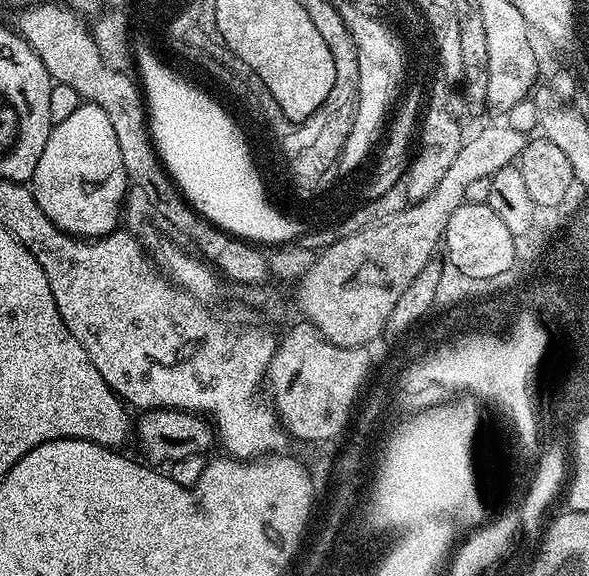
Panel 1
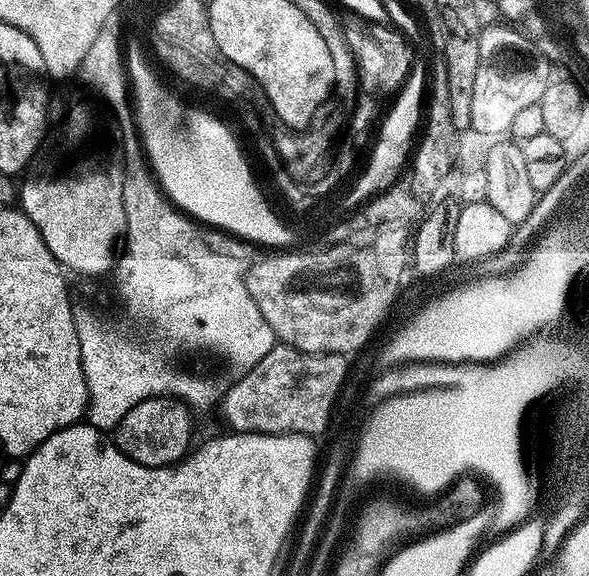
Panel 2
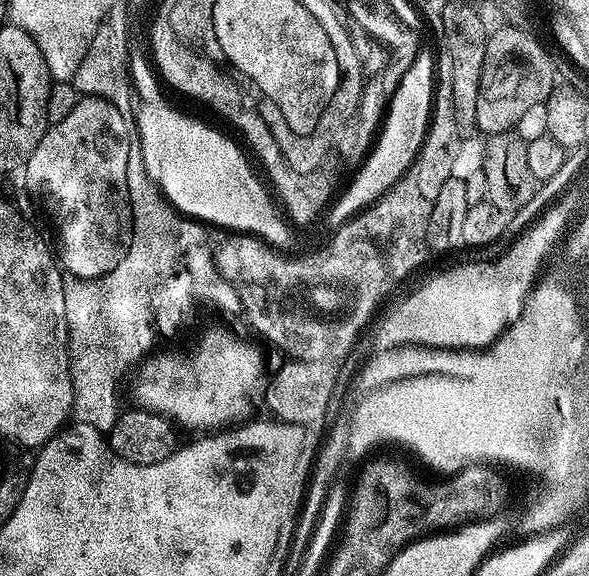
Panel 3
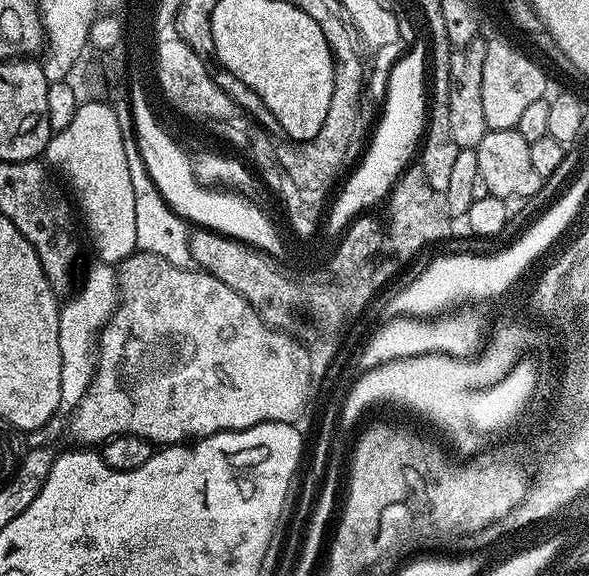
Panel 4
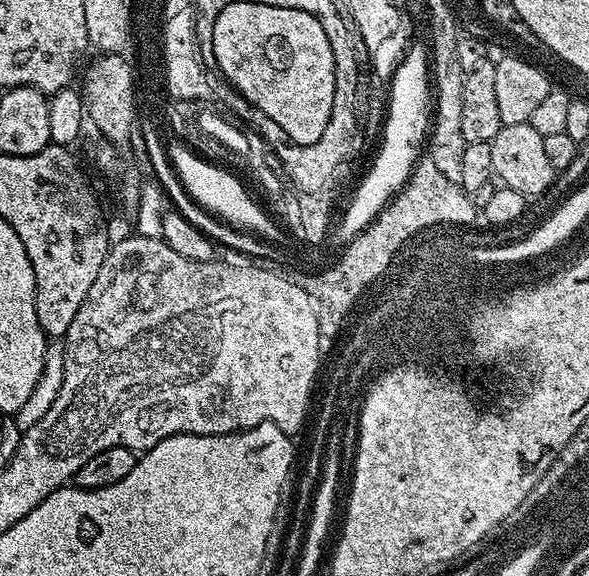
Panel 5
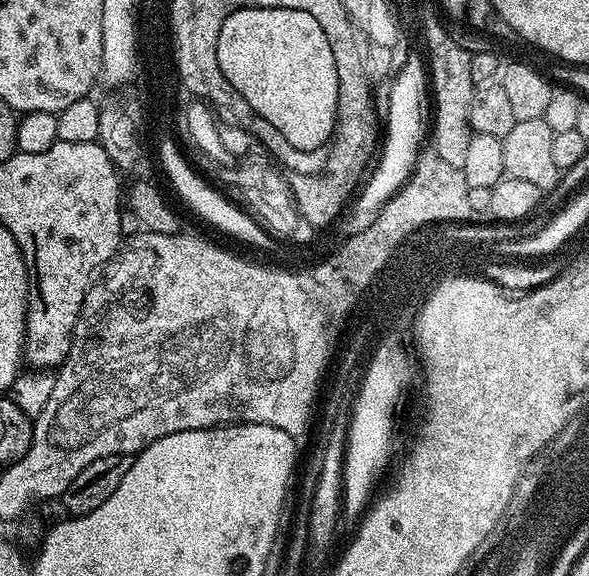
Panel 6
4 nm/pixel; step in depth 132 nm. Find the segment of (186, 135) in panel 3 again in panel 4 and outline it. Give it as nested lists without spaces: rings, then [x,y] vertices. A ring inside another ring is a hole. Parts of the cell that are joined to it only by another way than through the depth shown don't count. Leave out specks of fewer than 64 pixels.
[[[133,110],[132,121],[135,123],[138,146],[146,164],[147,173],[158,186],[164,201],[185,221],[199,227],[208,228],[223,236],[242,241],[259,252],[280,254],[279,240],[272,234],[267,218],[260,218],[261,207],[247,197],[230,190],[221,190],[205,186],[198,181],[194,173],[191,157],[188,158],[179,144],[162,128],[158,120],[148,116],[146,110]]]

